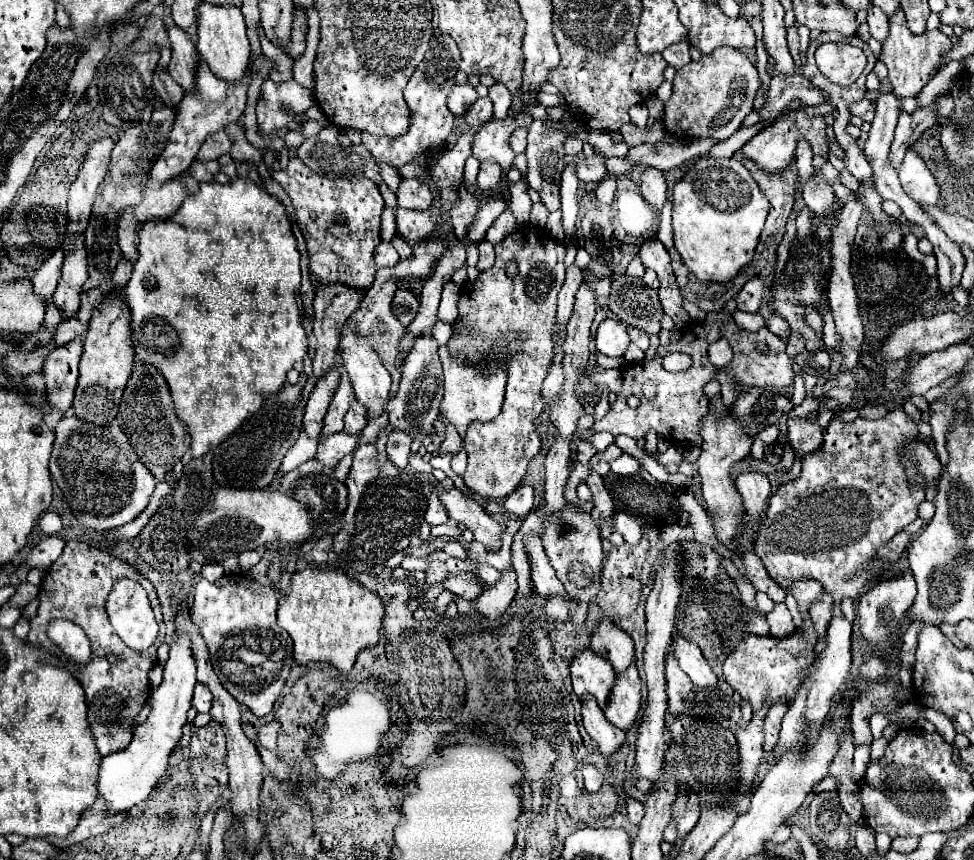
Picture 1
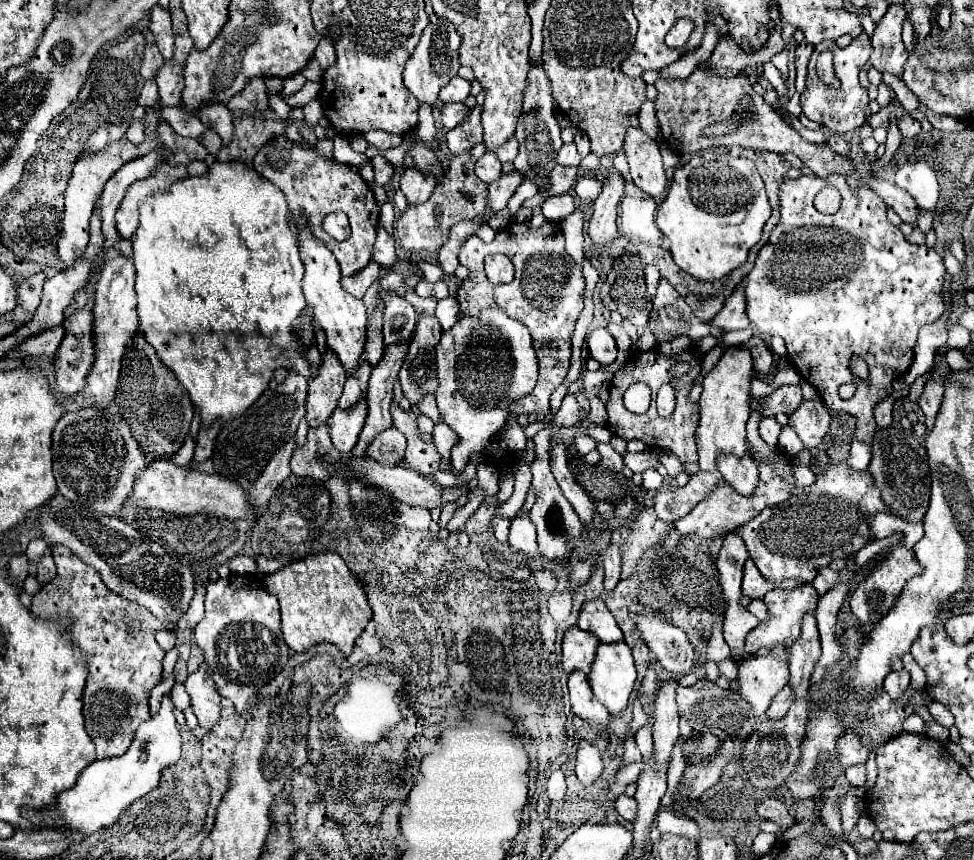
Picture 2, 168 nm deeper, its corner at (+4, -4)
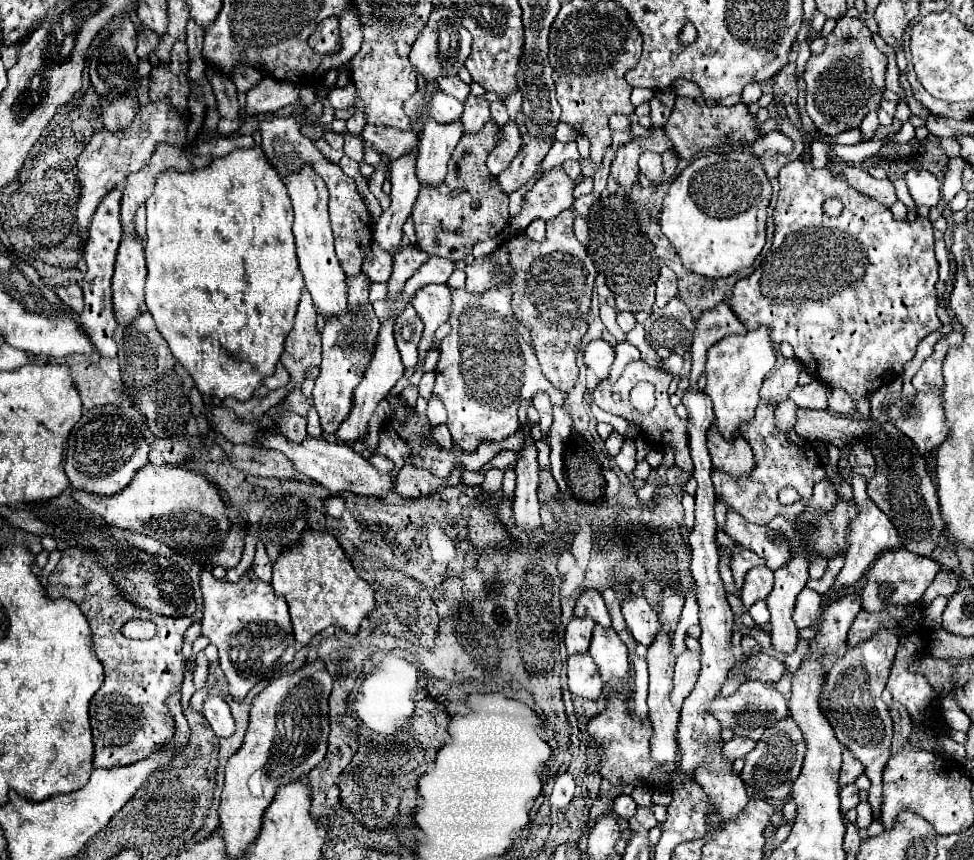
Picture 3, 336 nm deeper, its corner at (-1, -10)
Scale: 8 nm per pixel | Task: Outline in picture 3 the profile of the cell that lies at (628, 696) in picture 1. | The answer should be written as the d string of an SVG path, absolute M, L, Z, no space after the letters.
M595 627L589 655L597 663L603 685L623 693L629 685L629 653L617 631Z

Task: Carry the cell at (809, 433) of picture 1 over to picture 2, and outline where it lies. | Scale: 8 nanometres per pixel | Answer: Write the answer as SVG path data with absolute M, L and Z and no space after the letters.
M814 397L810 401L804 399L800 403L796 413L790 415L788 425L798 433L806 449L816 449L824 441L830 421L832 417L828 407L820 401L820 397Z

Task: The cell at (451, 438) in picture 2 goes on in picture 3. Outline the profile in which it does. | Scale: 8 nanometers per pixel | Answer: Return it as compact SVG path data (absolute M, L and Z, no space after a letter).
M433 395L431 399L429 399L429 403L427 403L427 413L426 413L429 423L433 425L433 427L437 427L437 425L441 425L441 423L446 423L447 421L447 411L445 407L443 407L443 403Z

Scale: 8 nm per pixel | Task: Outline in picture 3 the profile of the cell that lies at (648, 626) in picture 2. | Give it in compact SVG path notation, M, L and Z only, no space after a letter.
M631 597L621 603L621 611L627 623L627 629L633 633L635 641L643 647L651 647L653 639L659 633L661 621L657 613L649 607L645 597Z

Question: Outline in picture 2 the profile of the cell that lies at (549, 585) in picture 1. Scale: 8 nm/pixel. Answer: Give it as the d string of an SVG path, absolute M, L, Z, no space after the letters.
M520 509L520 513L512 519L510 525L510 539L508 543L524 553L530 553L532 557L538 557L538 545L536 545L536 527L532 525L528 511Z

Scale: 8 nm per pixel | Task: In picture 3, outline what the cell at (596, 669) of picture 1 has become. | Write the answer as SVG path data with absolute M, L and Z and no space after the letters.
M577 617L571 619L571 623L567 625L567 631L565 631L567 655L581 655L581 653L589 651L593 627L595 627L593 619L577 619Z

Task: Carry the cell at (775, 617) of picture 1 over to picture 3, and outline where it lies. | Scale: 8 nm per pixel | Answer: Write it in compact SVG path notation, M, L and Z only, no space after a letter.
M757 601L755 605L751 605L751 607L749 607L749 613L751 613L751 617L755 619L755 623L761 625L761 627L769 621L769 609L767 609L765 601Z

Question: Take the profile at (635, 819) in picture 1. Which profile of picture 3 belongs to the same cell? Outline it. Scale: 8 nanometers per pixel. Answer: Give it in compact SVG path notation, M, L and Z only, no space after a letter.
M619 795L613 803L613 811L623 819L631 819L635 815L635 809L637 809L637 803L631 799L631 795Z

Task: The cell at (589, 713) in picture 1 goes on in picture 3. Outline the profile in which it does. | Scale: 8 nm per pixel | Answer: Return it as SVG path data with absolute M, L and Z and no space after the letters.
M573 655L567 659L567 679L569 691L587 701L597 701L601 697L601 679L597 675L597 665L591 655Z

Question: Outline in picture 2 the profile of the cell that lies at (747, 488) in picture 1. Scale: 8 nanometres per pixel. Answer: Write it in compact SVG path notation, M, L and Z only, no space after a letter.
M726 453L720 455L720 461L716 463L722 477L740 493L740 495L752 495L752 491L758 485L758 469L750 453L744 457L728 457Z

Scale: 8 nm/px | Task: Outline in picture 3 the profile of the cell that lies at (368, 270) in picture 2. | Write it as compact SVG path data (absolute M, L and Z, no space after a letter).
M377 243L371 245L371 249L367 251L365 263L363 263L363 273L367 275L367 281L373 283L387 283L387 279L391 277L391 255L387 251L381 251L381 247L377 247Z

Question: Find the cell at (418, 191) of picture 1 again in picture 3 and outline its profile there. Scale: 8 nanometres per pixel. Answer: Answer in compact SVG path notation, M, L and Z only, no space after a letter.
M429 119L421 133L421 147L417 147L417 179L423 187L441 185L445 181L447 163L461 139L461 121L441 125Z

